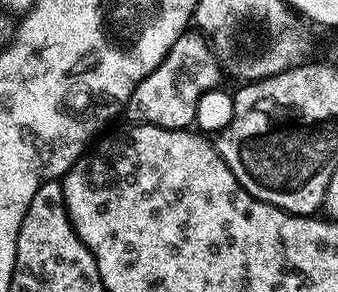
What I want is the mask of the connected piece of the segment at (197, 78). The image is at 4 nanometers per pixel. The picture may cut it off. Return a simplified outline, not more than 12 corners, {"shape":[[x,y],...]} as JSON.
{"shape":[[185,33],[137,84],[129,123],[187,130],[222,72]]}

